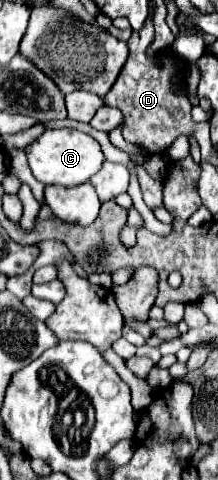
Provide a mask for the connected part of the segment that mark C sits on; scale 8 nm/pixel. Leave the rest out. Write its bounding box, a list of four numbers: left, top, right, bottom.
[25,129,105,185]

